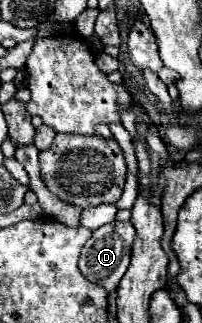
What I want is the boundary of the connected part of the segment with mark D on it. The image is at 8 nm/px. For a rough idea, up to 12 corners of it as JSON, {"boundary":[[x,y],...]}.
{"boundary":[[129,221],[93,231],[79,271],[113,293],[129,267]]}

